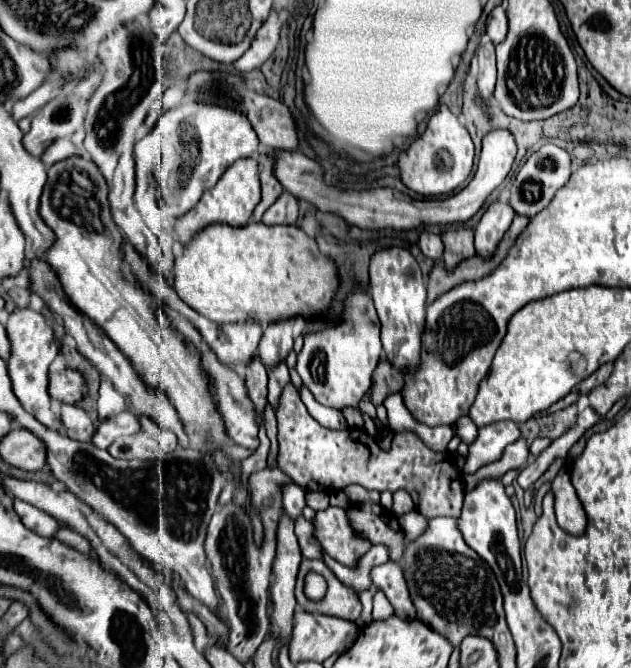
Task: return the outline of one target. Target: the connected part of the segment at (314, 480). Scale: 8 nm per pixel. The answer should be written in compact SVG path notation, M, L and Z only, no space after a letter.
M286 383L282 389L282 395L278 399L276 407L276 419L278 419L278 469L284 471L296 485L300 485L306 491L338 491L350 483L358 483L364 489L388 489L388 491L398 491L406 489L416 505L416 511L424 515L426 519L432 517L458 517L462 511L464 503L464 483L460 471L456 471L454 461L450 459L450 453L446 451L434 451L424 441L414 433L414 431L394 431L392 437L392 447L390 451L382 451L372 435L368 435L362 429L326 429L322 427L304 407L300 401L300 393L292 383Z

